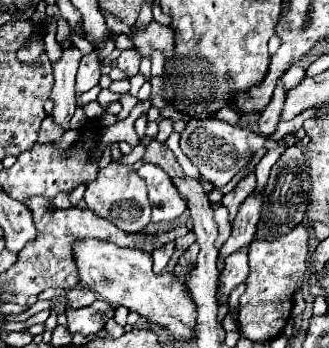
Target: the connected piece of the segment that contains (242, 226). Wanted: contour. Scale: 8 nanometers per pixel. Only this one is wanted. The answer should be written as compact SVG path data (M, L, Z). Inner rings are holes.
M252 192L240 206L238 210L238 218L234 220L234 228L230 238L226 240L226 244L220 248L220 258L230 256L234 250L238 250L240 246L248 246L254 240L254 232L260 220L260 212L262 212L262 192Z

